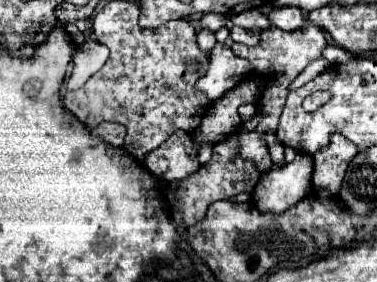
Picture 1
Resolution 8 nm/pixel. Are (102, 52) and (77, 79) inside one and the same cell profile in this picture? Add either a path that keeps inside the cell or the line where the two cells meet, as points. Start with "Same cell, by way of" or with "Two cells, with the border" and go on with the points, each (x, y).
Same cell, by way of (89, 66)

